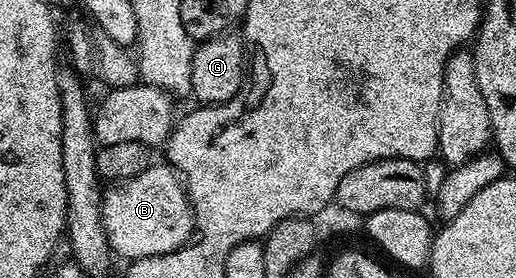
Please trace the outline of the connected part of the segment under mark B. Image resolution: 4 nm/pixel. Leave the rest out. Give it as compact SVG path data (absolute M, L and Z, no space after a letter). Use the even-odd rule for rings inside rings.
M152 164L137 176L116 181L115 190L102 191L103 231L107 233L108 247L114 253L116 250L123 260L172 254L188 245L192 237L192 207L175 172L168 165L162 165Z

